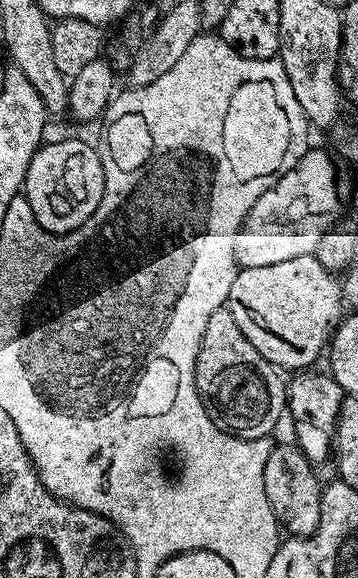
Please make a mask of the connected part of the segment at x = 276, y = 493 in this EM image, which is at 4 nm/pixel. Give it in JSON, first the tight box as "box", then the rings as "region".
{"box":[265,443,323,538],"region":[[[276,443],[269,454],[269,462],[265,462],[265,498],[269,498],[269,506],[280,529],[288,537],[302,538],[312,536],[317,530],[317,522],[321,522],[323,488],[319,484],[320,473],[311,467],[307,455],[298,443],[290,443]]]}

